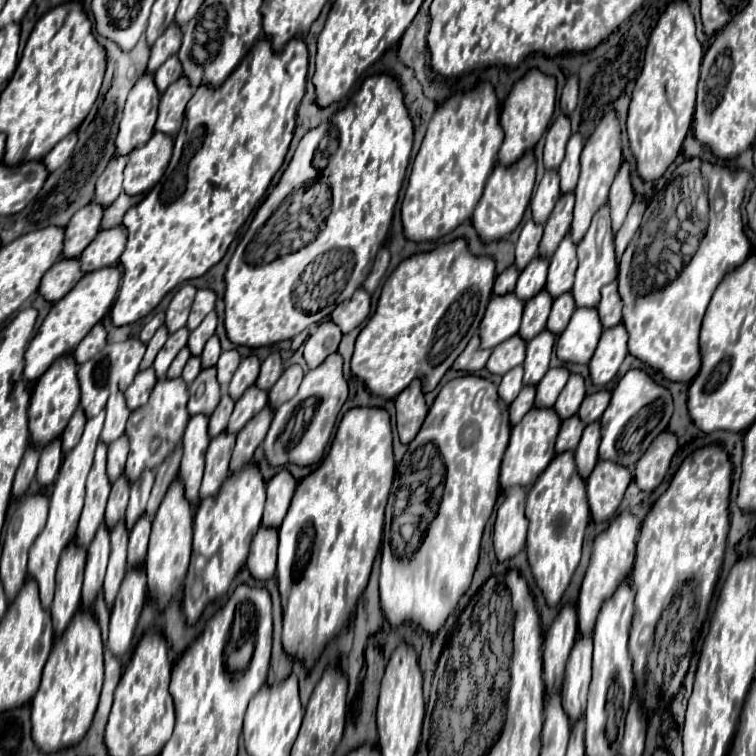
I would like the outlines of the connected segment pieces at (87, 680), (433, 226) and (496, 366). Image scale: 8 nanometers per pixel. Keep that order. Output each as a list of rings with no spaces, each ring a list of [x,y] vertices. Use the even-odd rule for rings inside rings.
[[[80,608],[68,630],[54,642],[42,672],[42,684],[32,698],[32,740],[42,752],[54,752],[80,742],[86,734],[104,680],[100,626],[90,608]]]
[[[488,82],[470,92],[456,92],[436,108],[402,200],[400,212],[406,238],[416,242],[436,240],[472,216],[504,138],[498,118],[498,98]]]
[[[516,334],[516,338],[508,338],[508,342],[500,342],[500,346],[496,346],[496,350],[492,350],[486,368],[492,374],[502,376],[510,368],[524,362],[524,352],[526,352],[526,342]]]

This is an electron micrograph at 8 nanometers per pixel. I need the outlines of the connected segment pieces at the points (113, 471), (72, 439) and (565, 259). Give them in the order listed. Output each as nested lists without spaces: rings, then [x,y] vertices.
[[[122,434],[116,442],[108,444],[108,478],[114,482],[122,472],[128,456],[128,436]]]
[[[78,406],[76,414],[72,416],[72,422],[68,422],[68,426],[64,428],[64,434],[62,434],[62,450],[64,450],[64,454],[78,444],[78,440],[82,436],[82,430],[84,430],[84,424],[86,424],[86,416],[84,416],[84,410]]]
[[[566,234],[556,248],[556,254],[550,258],[548,268],[548,282],[546,290],[552,298],[570,292],[574,284],[574,272],[576,272],[576,244],[572,242],[572,236]]]

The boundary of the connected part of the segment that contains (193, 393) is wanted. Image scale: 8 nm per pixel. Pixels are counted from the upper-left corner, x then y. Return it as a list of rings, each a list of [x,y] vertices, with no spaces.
[[[204,368],[196,380],[188,386],[188,412],[210,416],[220,400],[220,386],[216,380],[216,368]]]

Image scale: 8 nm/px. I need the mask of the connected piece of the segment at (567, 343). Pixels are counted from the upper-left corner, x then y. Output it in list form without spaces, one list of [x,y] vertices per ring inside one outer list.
[[[576,308],[566,330],[558,334],[556,354],[562,362],[586,364],[598,344],[602,326],[596,308]]]

